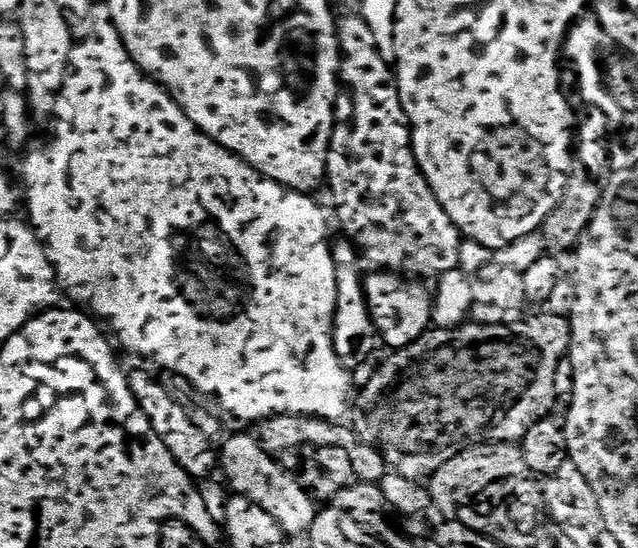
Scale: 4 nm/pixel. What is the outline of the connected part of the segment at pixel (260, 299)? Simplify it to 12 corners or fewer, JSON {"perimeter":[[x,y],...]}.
{"perimeter":[[98,21],[22,165],[58,284],[337,422],[330,221]]}

